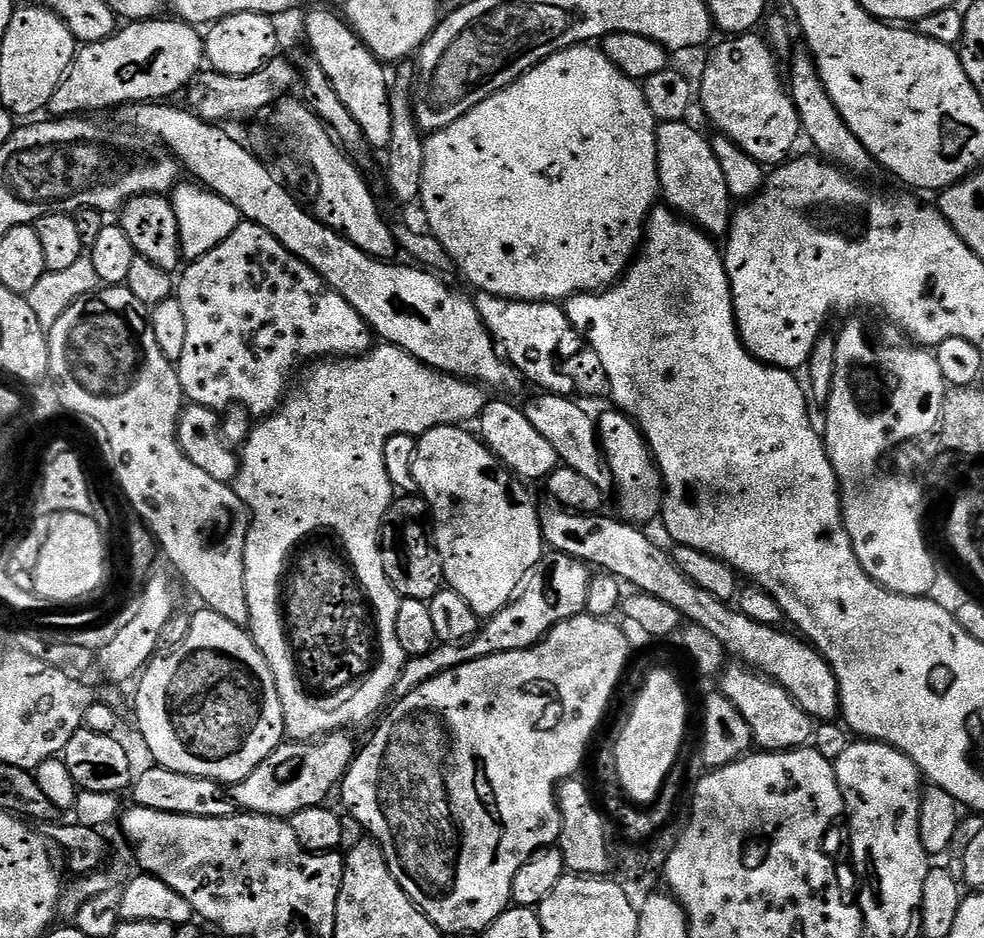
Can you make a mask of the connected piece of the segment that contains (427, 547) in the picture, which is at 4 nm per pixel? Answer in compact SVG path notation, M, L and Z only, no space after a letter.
M400 494L393 499L384 523L380 526L380 553L386 578L405 600L430 601L445 587L442 558L436 549L433 529L430 527L428 503L419 494Z

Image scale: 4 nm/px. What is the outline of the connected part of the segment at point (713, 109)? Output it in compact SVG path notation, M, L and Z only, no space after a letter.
M745 34L743 36L734 36L725 39L723 42L725 44L720 44L712 52L712 57L708 60L708 65L704 68L704 77L701 78L700 84L698 80L698 100L704 103L704 112L708 115L708 120L710 123L716 127L715 131L721 136L728 136L736 145L742 150L746 150L746 154L750 154L758 163L765 166L776 166L781 162L787 161L789 159L792 147L796 144L796 139L801 139L802 129L800 126L800 115L798 110L794 106L792 97L790 95L789 89L786 87L785 81L782 79L782 74L780 78L780 68L776 63L778 63L778 57L775 52L773 52L770 45L768 45L767 39L763 35L756 36L757 34Z

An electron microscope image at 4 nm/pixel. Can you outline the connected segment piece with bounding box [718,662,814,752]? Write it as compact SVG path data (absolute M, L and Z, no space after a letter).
M732 662L725 667L718 677L719 695L724 696L746 718L746 726L750 726L752 738L757 749L766 752L790 752L793 748L803 748L813 739L814 720L802 710L802 706L780 684L774 683L766 676L760 675L754 668L746 664Z

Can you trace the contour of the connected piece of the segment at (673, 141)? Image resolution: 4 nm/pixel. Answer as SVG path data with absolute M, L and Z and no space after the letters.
M689 121L657 125L656 157L658 158L658 172L661 193L665 203L679 215L691 220L701 232L707 232L713 238L724 238L732 226L734 215L734 201L730 190L726 186L726 177L722 175L722 166L714 156L711 141L698 132Z

